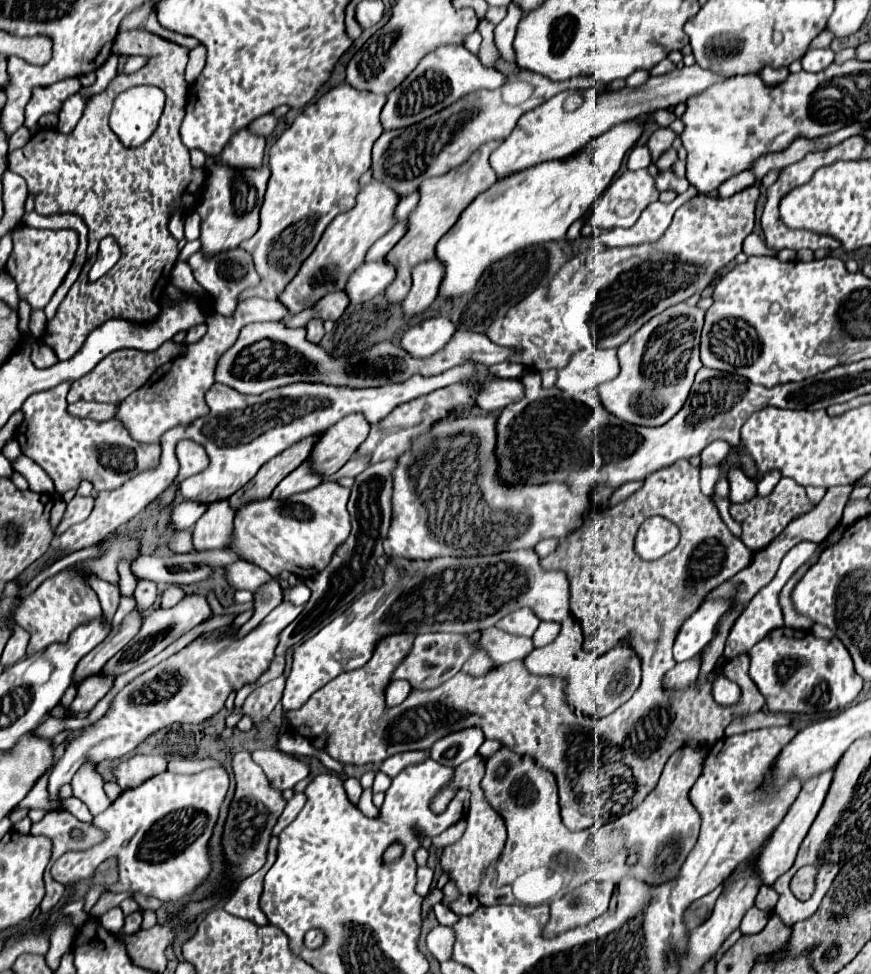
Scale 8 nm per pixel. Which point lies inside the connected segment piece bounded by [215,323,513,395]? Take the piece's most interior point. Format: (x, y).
(265, 356)

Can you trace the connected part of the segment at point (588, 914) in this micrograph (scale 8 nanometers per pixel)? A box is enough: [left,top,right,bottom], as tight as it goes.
[477,745,707,939]

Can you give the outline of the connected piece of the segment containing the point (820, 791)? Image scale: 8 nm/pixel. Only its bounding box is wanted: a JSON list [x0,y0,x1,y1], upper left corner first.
[755,767,835,885]

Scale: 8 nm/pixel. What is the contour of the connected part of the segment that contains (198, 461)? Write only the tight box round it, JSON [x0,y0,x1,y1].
[175,441,209,481]

